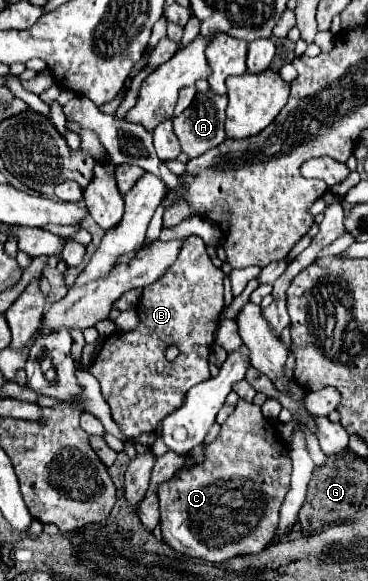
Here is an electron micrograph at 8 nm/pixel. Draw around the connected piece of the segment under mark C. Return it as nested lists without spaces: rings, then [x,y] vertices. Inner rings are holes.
[[[240,399],[218,437],[206,445],[204,461],[158,485],[162,541],[180,555],[210,563],[264,551],[278,527],[280,505],[290,489],[290,471],[288,447],[278,443],[274,425],[262,417],[258,405]]]

